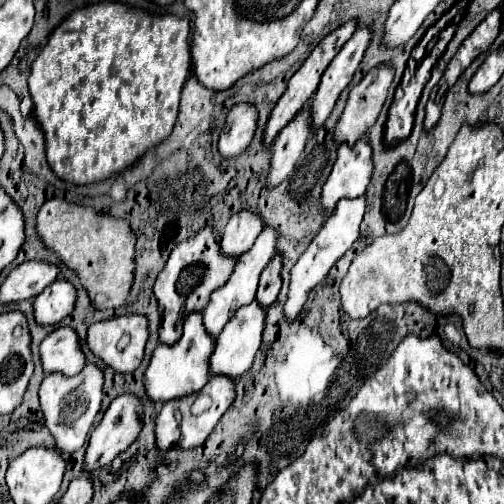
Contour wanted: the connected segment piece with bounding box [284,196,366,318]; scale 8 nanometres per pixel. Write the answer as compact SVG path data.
M360 196L356 200L340 200L334 208L334 212L326 218L326 222L322 224L320 232L314 236L314 240L310 242L308 250L300 256L300 260L294 264L290 276L290 290L288 290L288 302L284 306L286 316L288 318L296 318L306 302L308 292L320 284L324 280L324 276L330 272L330 268L352 248L352 244L358 240L358 228L364 216L364 208L366 208L366 196Z

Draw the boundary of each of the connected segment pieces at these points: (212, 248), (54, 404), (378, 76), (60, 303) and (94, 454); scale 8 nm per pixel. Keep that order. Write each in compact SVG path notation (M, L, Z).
M204 226L200 232L190 236L190 240L184 240L182 244L176 244L174 252L170 252L170 260L166 260L166 268L158 274L158 280L154 282L154 296L160 306L160 342L174 344L182 334L182 320L186 314L194 310L204 310L210 302L210 296L214 290L218 290L226 280L230 278L230 272L234 270L236 260L226 260L218 248L220 234L214 232L210 226Z
M86 364L84 370L72 378L66 378L60 374L46 374L40 386L40 406L44 412L46 426L52 432L56 440L56 448L60 452L74 452L86 442L86 436L94 424L94 418L100 412L102 384L104 384L102 370L94 364Z
M378 64L364 76L360 84L356 84L356 88L350 90L346 108L334 132L338 144L340 142L354 144L374 126L392 80L394 80L394 66Z
M58 278L52 282L36 300L34 300L34 316L38 324L56 324L62 318L66 318L74 310L76 292L74 286Z
M122 394L122 396L114 398L110 402L108 410L104 412L102 422L96 426L96 430L90 436L86 460L84 460L84 470L92 472L96 468L102 468L102 466L110 464L120 452L124 452L138 438L138 432L142 430L140 418L142 418L142 402L134 394Z

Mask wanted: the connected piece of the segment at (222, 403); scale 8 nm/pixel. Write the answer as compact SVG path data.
M218 374L218 376L212 376L202 390L192 392L190 396L184 396L178 400L164 402L156 418L158 446L162 450L170 450L170 448L194 448L202 444L208 438L208 434L214 430L214 426L218 424L220 416L230 408L234 400L234 388L236 388L234 380Z

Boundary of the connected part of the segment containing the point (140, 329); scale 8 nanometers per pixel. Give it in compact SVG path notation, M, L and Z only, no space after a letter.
M118 316L112 320L96 322L88 328L90 350L96 356L100 356L108 366L112 366L116 372L124 372L124 374L130 374L140 366L144 358L146 342L148 342L148 324L144 316Z

